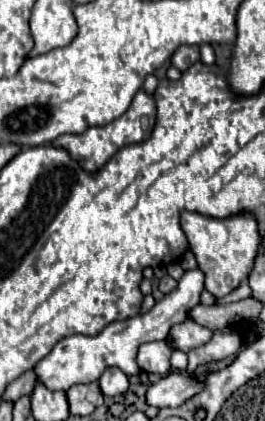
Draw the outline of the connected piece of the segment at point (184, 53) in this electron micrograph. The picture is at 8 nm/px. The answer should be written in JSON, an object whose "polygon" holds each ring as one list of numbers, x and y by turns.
{"polygon":[[184,44,182,48,178,48,178,50,174,52,172,64,174,64,178,70,186,70,186,68,190,68,198,58,200,58,198,46,188,46,188,44]]}

